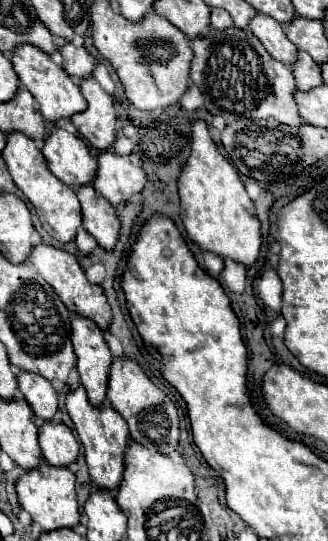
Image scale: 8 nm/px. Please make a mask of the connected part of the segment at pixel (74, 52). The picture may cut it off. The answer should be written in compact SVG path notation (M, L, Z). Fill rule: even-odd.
M66 42L58 52L64 56L64 70L72 78L88 78L92 76L92 68L96 64L96 58L86 52L84 46L76 46L72 42Z

